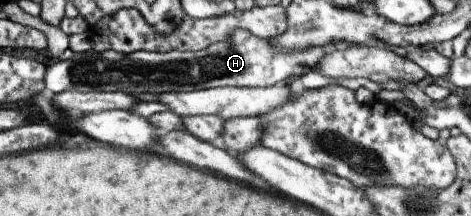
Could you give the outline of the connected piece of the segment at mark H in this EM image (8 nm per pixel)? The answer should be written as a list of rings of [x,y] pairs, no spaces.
[[[236,29],[226,43],[214,43],[206,49],[197,52],[181,52],[172,50],[169,52],[148,52],[140,50],[129,55],[118,53],[114,50],[98,51],[90,50],[82,53],[74,52],[69,60],[62,60],[59,63],[54,61],[52,65],[46,66],[44,83],[47,86],[48,95],[62,93],[62,91],[81,92],[116,92],[122,91],[131,95],[142,93],[180,93],[217,88],[222,86],[236,87],[260,87],[265,88],[274,84],[293,83],[297,77],[315,70],[318,61],[339,46],[327,45],[326,47],[310,47],[306,51],[294,51],[294,53],[276,53],[270,47],[270,38],[260,39],[254,37],[253,33],[246,29]]]

